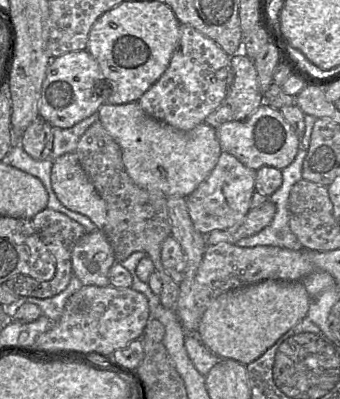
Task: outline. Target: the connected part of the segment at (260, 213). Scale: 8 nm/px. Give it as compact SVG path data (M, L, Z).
M267 200L257 208L250 209L245 218L235 227L226 230L213 230L203 234L207 245L221 242L236 244L240 239L252 236L266 227L272 221L276 212L276 205Z

